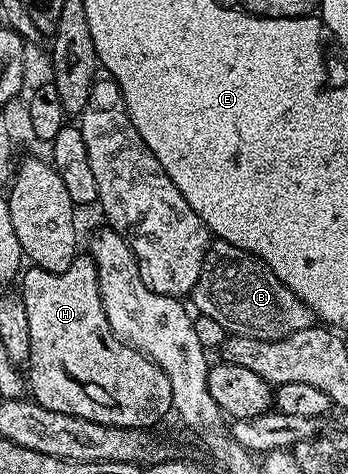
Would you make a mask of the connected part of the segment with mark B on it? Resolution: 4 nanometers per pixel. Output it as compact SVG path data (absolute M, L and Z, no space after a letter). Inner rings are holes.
M216 239L208 248L207 256L203 259L199 281L191 292L189 300L193 308L195 303L194 311L198 315L213 318L213 322L219 323L232 336L280 340L312 327L317 320L311 308L305 306L305 302L301 302L301 298L297 298L297 294L293 294L293 290L289 290L289 286L285 286L285 282L281 282L281 278L277 278L277 274L273 274L273 270L269 270L258 256L221 239Z

